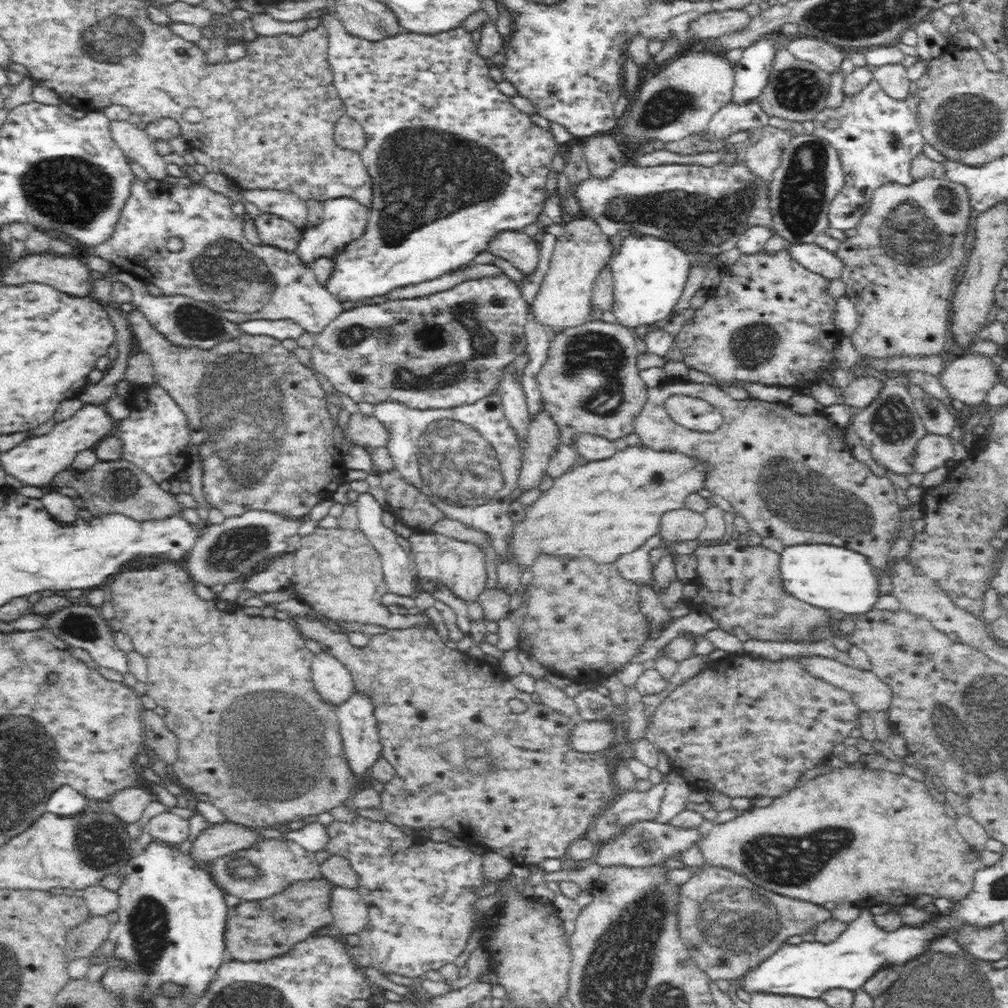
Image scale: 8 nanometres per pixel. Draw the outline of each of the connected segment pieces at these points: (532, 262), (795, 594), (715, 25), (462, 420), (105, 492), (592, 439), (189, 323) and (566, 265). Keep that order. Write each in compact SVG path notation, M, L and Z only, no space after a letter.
M501 230L488 242L487 251L492 256L511 262L520 272L532 274L538 266L540 245L524 231Z
M800 544L788 546L778 554L778 579L782 591L798 602L811 605L827 612L839 612L846 615L866 614L873 610L880 598L879 582L875 568L868 564L864 555L844 547L828 544Z
M742 9L708 11L687 24L687 34L694 43L705 38L718 38L727 32L740 30L748 24L750 17Z
M498 395L484 396L474 404L449 409L416 410L404 403L384 401L374 405L374 417L388 433L387 448L396 469L404 479L423 492L446 518L456 519L475 530L489 534L497 556L504 556L507 536L512 530L509 505L518 488L522 455L513 428L505 419Z
M124 459L108 462L97 461L85 471L68 468L61 472L54 482L45 490L63 487L74 487L78 492L86 508L94 514L124 513L130 518L144 520L162 520L168 516L177 516L184 508L175 498L175 490L165 491L157 482L153 481L141 468Z
M589 432L576 433L572 437L570 446L576 451L577 456L593 463L606 460L614 456L617 451L613 441Z
M120 271L114 278L131 289L131 302L144 313L156 330L164 334L172 343L181 347L196 346L199 349L212 350L220 344L232 342L240 336L247 336L238 323L228 320L215 305L194 300L186 295L153 296L147 289L148 283L130 272Z
M574 218L564 225L564 234L557 238L548 271L530 306L536 324L540 324L550 337L589 322L588 316L594 309L594 283L611 255L612 245L608 241L608 236L604 235L592 219Z

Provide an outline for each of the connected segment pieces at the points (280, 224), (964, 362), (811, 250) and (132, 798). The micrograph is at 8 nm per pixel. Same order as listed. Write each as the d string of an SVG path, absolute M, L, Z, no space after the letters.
M262 213L254 223L263 244L295 252L302 230L289 220L275 214Z
M970 350L943 366L936 379L950 400L976 406L985 403L986 395L999 382L996 368L988 356Z
M788 244L786 251L800 266L825 278L838 280L843 271L843 264L836 254L822 250L816 244Z
M144 785L123 788L116 791L110 798L110 810L127 824L136 822L146 806L156 800L156 795Z

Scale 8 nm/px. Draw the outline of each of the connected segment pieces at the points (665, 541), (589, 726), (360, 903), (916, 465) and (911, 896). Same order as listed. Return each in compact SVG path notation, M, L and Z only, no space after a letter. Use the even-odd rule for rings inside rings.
M684 507L666 511L660 519L657 534L661 538L661 546L667 548L672 544L696 540L706 526L702 513Z
M579 720L568 735L569 747L576 752L599 753L611 745L615 730L610 722Z
M334 885L330 904L333 924L336 924L343 934L359 934L367 926L368 907L357 889Z
M926 433L917 443L909 465L913 472L926 474L935 468L941 467L954 456L954 441L949 435L935 435Z
M855 765L846 768L834 768L834 770L830 770L824 775L807 776L802 786L796 786L784 795L774 798L769 806L749 808L732 820L714 824L713 829L703 840L698 842L697 848L700 850L700 854L704 856L707 864L712 867L729 869L734 873L744 875L754 885L772 890L772 892L782 896L789 896L812 904L822 905L826 904L826 902L835 902L837 904L855 904L861 908L882 904L882 902L893 905L912 905L917 896L946 898L946 900L950 900L954 904L967 899L968 894L972 892L976 874L984 868L979 861L978 853L966 844L965 839L957 829L955 819L955 816L948 816L944 805L932 797L924 783L911 779L901 771L893 772L886 769L872 769ZM896 808L898 808L896 816L882 816L882 814L886 814L890 810L896 810Z

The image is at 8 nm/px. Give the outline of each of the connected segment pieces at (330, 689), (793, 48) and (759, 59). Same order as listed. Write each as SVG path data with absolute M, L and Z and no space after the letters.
M322 652L312 662L312 679L320 695L336 706L342 704L354 691L352 673L331 653Z
M806 34L805 37L798 36L786 44L786 50L804 62L816 64L818 68L830 74L840 70L840 64L845 58L845 50L839 49L822 39Z
M761 38L743 50L740 62L733 66L732 102L744 104L758 99L768 84L778 50L772 38Z

